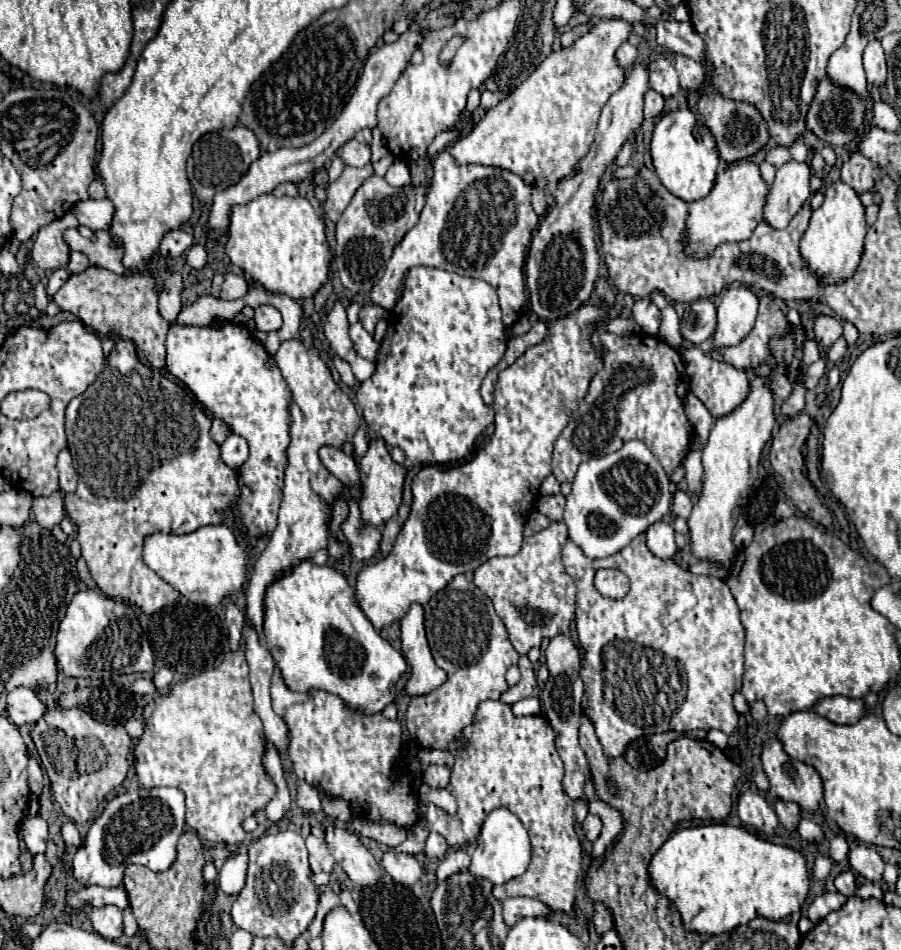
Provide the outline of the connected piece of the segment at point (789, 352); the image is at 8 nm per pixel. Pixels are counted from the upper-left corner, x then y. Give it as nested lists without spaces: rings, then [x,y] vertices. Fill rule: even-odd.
[[[789,325],[787,335],[771,337],[769,351],[771,357],[759,363],[755,367],[755,377],[749,387],[749,395],[745,401],[735,407],[729,415],[717,417],[713,421],[707,445],[703,449],[703,483],[701,483],[701,495],[695,503],[691,517],[689,517],[689,549],[695,559],[707,561],[711,565],[719,565],[723,569],[731,569],[737,547],[733,543],[733,529],[739,517],[741,501],[749,495],[751,485],[757,479],[759,459],[765,443],[771,437],[771,431],[775,427],[775,401],[771,391],[771,375],[777,367],[785,369],[785,375],[795,377],[801,357],[803,357],[803,343],[807,335],[801,325]]]

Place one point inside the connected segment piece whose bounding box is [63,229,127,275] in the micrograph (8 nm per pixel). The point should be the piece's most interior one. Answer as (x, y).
(105, 252)

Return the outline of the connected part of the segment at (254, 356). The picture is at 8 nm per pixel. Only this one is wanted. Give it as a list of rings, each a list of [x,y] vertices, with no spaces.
[[[215,321],[213,325],[197,327],[197,325],[179,325],[173,323],[167,331],[167,369],[171,375],[181,379],[195,397],[205,405],[205,409],[221,419],[231,433],[237,433],[247,439],[251,455],[249,459],[237,469],[237,483],[241,495],[237,497],[237,515],[241,523],[247,527],[251,537],[271,535],[277,527],[277,513],[283,497],[283,475],[287,469],[287,447],[291,443],[289,423],[291,423],[291,391],[287,391],[287,383],[281,371],[273,365],[267,367],[269,353],[265,347],[255,339],[255,335],[241,323],[233,321]]]

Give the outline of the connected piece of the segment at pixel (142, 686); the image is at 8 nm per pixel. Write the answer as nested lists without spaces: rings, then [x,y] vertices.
[[[137,679],[135,683],[133,683],[133,693],[137,693],[139,696],[147,695],[147,693],[155,693],[155,685],[153,685],[153,681],[151,679]]]

